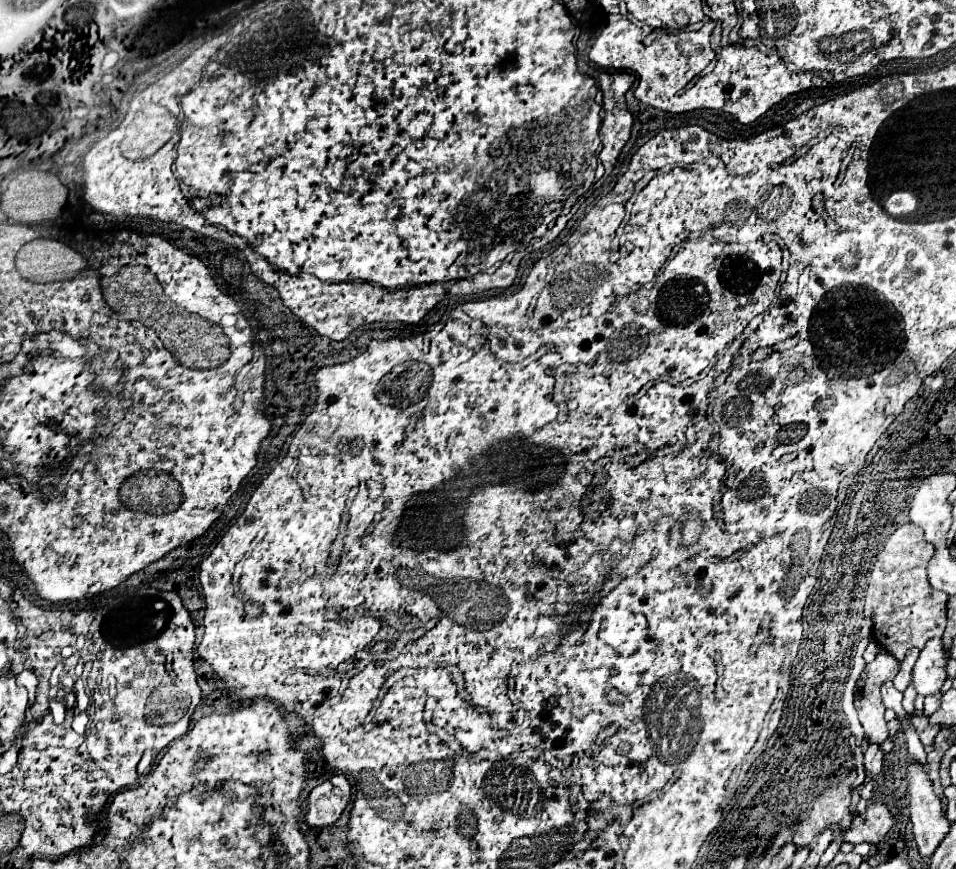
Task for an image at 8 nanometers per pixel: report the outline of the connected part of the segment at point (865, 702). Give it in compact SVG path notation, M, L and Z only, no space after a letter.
M878 654L874 662L866 664L858 684L854 706L858 710L860 724L866 730L866 740L870 744L882 744L888 738L888 728L884 720L884 706L880 700L880 686L892 680L898 672L898 662L892 654Z

